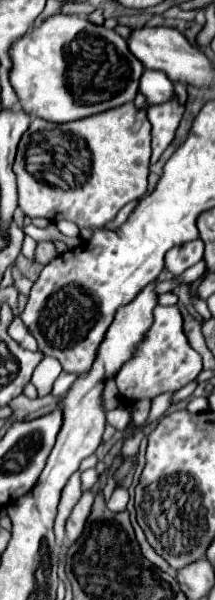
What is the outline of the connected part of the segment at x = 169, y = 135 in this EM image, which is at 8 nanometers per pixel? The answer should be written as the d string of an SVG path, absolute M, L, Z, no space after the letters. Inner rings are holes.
M142 93L136 95L134 105L146 111L148 121L152 125L152 163L156 163L160 159L160 155L164 153L164 149L174 139L174 133L180 125L182 113L184 113L184 105L178 101L178 97L172 97L170 101L160 103L160 105L148 105L148 101Z

